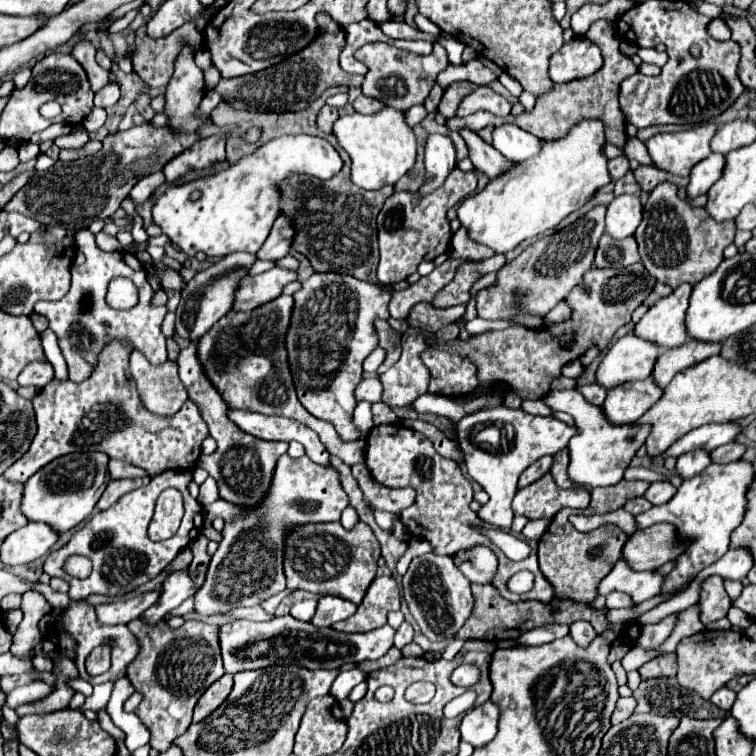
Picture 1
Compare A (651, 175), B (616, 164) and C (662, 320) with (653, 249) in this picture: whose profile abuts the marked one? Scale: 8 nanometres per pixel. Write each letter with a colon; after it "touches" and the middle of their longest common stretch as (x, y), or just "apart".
A: touches (666, 181)
B: apart
C: touches (683, 283)

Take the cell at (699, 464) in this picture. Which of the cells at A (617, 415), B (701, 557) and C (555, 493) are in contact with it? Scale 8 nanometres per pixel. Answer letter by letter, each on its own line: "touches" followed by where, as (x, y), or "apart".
A: apart
B: touches (698, 473)
C: apart

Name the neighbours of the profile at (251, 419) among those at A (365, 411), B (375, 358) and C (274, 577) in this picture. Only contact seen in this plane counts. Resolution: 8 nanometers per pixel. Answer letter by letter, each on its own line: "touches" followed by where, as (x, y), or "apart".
A: apart
B: apart
C: touches (316, 464)

